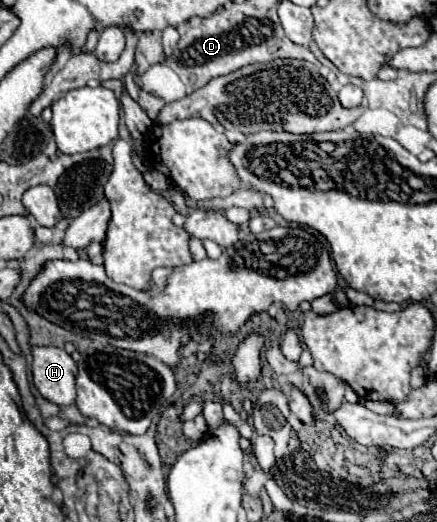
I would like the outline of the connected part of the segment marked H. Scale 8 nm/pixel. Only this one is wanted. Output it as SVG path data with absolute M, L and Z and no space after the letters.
M33 347L33 383L39 393L57 405L75 403L77 363L59 347Z

